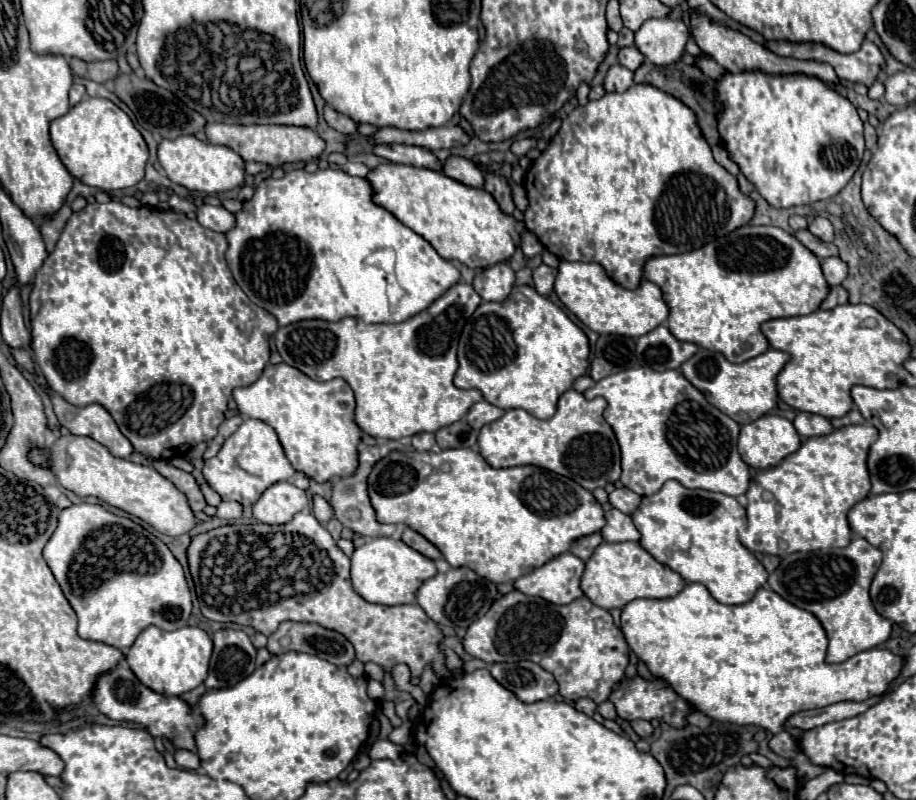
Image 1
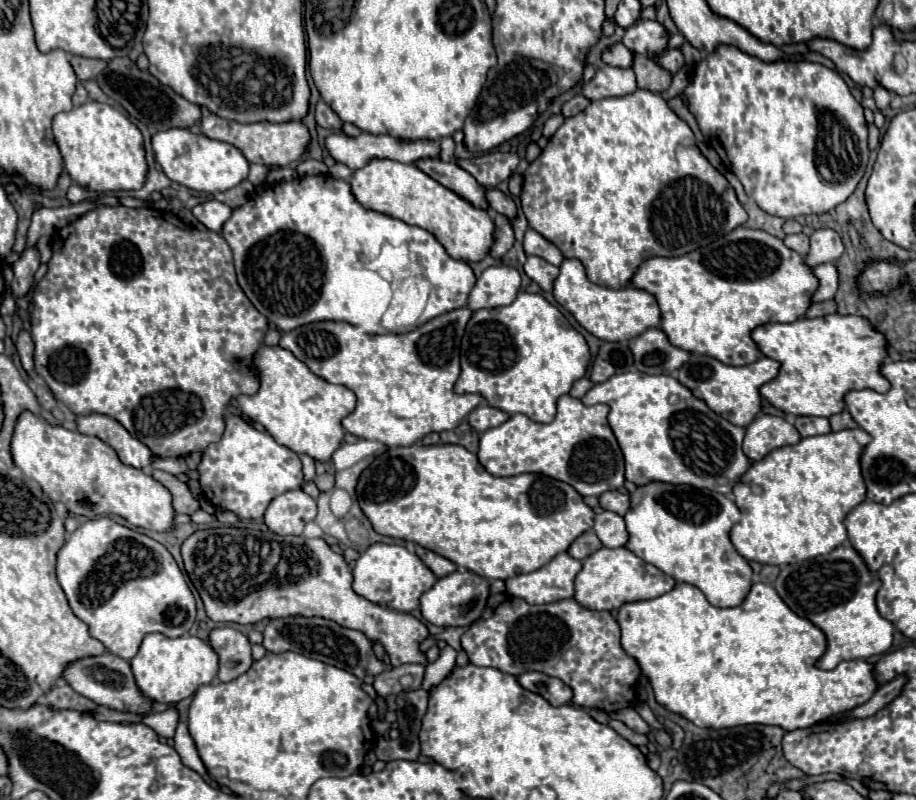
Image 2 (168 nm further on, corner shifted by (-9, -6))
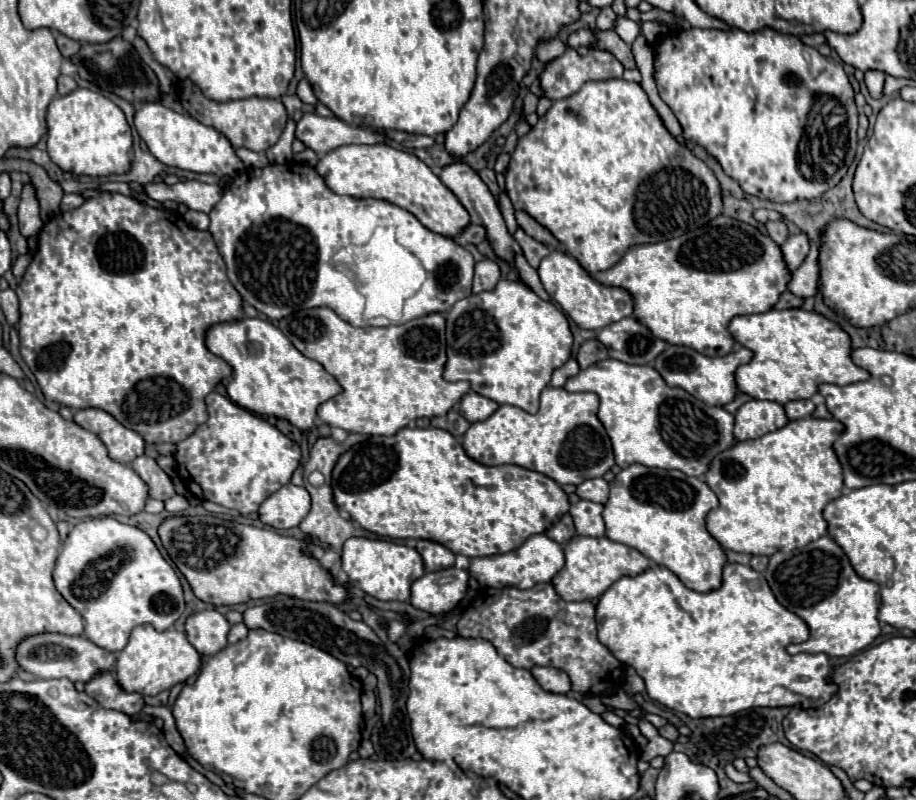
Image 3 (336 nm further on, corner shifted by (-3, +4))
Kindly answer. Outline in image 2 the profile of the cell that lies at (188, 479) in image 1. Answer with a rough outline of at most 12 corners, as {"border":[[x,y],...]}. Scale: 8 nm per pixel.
{"border":[[164,470],[152,476],[170,490],[178,514],[194,514],[200,504],[186,482]]}

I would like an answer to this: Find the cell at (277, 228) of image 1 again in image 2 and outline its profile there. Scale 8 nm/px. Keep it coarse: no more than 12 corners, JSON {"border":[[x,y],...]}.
{"border":[[328,174],[270,184],[222,236],[284,332],[408,332],[472,268]]}

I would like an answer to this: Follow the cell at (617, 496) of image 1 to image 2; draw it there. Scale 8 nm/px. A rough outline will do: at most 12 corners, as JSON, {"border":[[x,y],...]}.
{"border":[[618,490],[604,492],[600,506],[624,516],[628,512],[628,494]]}

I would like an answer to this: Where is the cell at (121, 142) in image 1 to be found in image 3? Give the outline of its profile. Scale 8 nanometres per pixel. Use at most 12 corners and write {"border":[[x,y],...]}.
{"border":[[88,88],[48,106],[48,156],[64,172],[130,170],[124,112]]}

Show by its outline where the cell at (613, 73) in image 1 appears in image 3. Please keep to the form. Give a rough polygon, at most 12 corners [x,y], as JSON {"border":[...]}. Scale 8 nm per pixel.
{"border":[[574,48],[544,66],[542,94],[554,102],[586,82],[622,78],[610,52]]}

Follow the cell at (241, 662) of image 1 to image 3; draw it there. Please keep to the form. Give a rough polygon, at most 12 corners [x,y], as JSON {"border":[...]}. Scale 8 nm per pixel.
{"border":[[218,610],[186,618],[188,642],[214,656],[228,642],[230,624]]}

